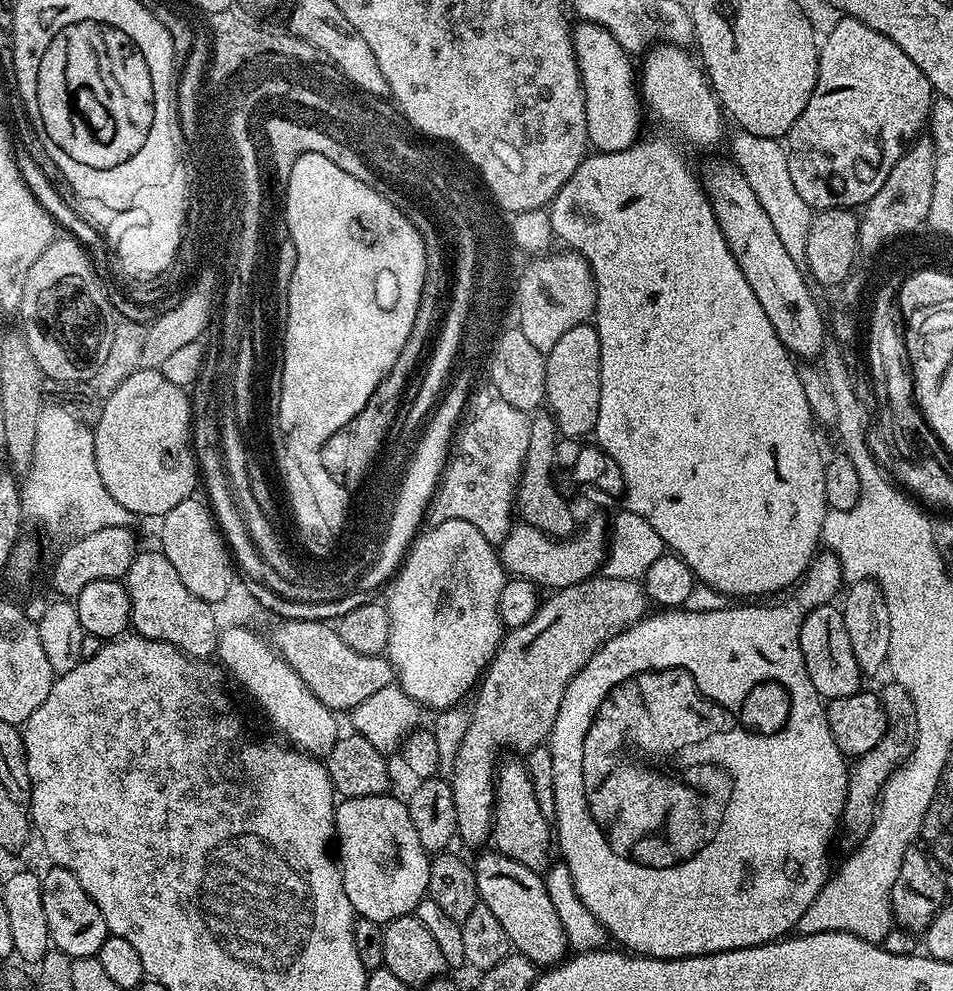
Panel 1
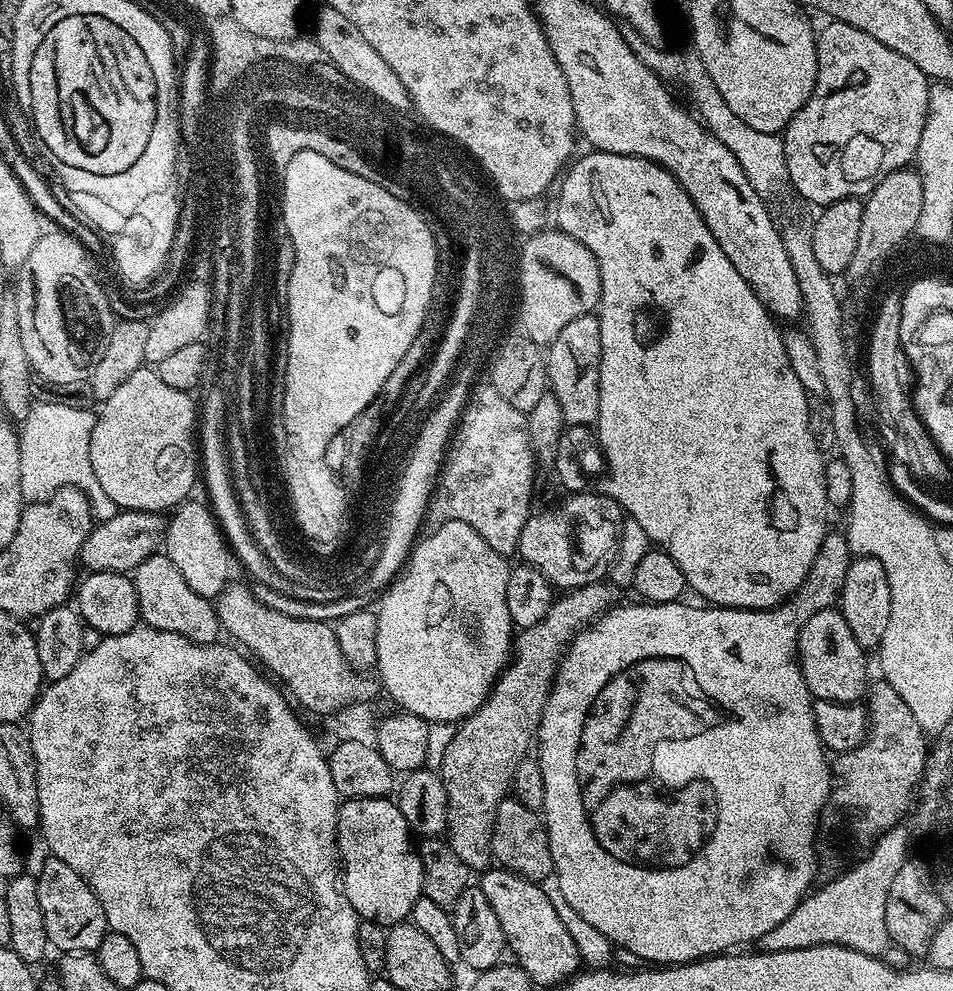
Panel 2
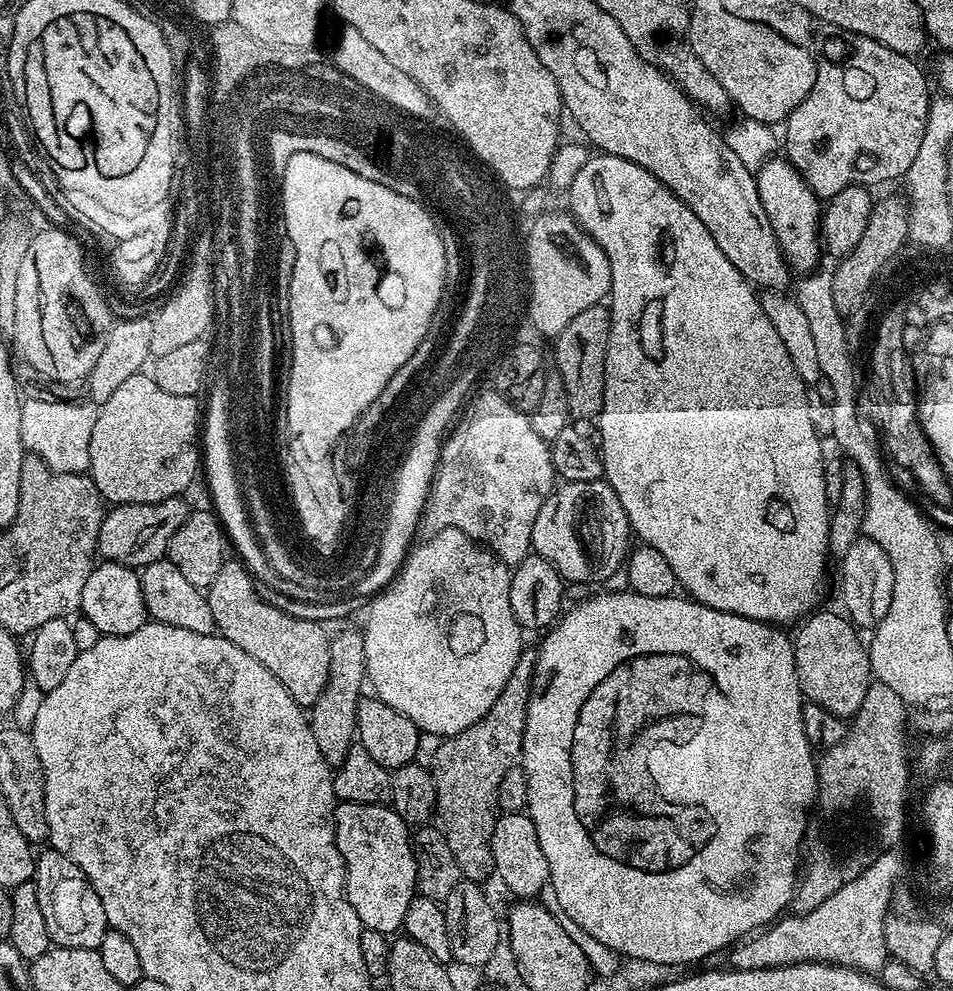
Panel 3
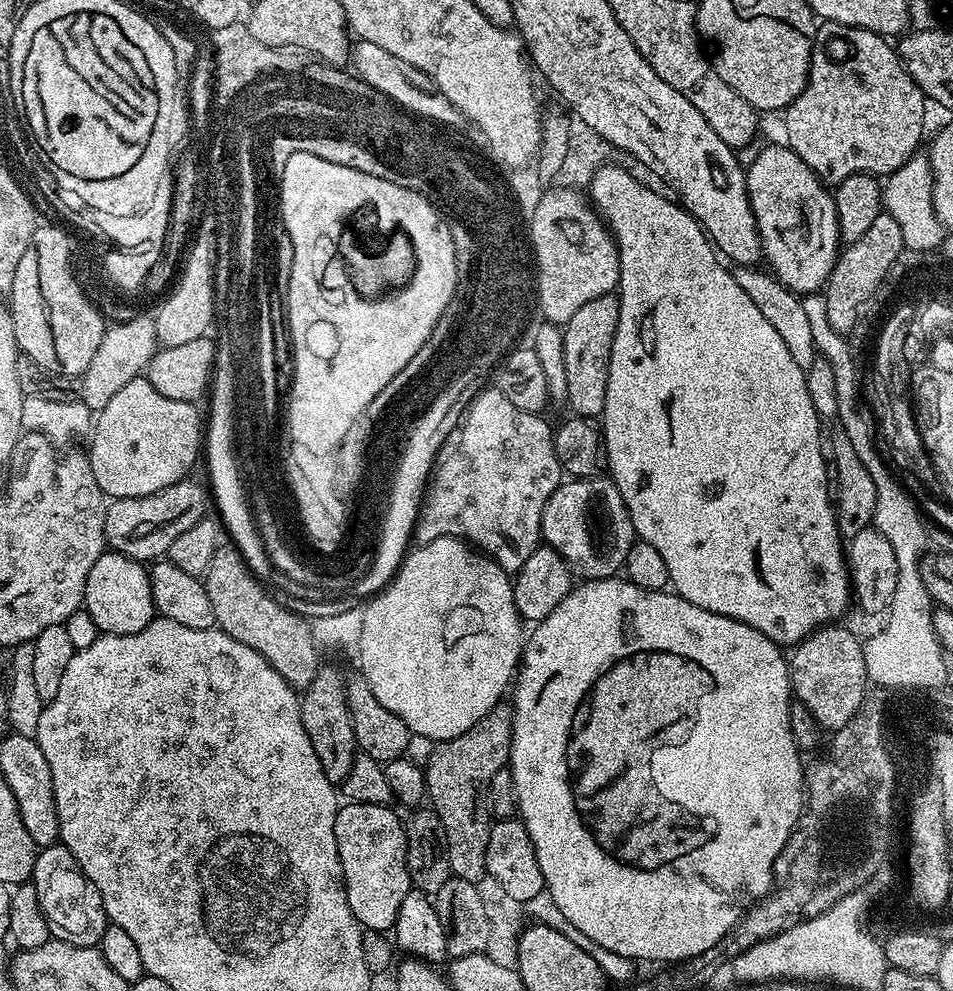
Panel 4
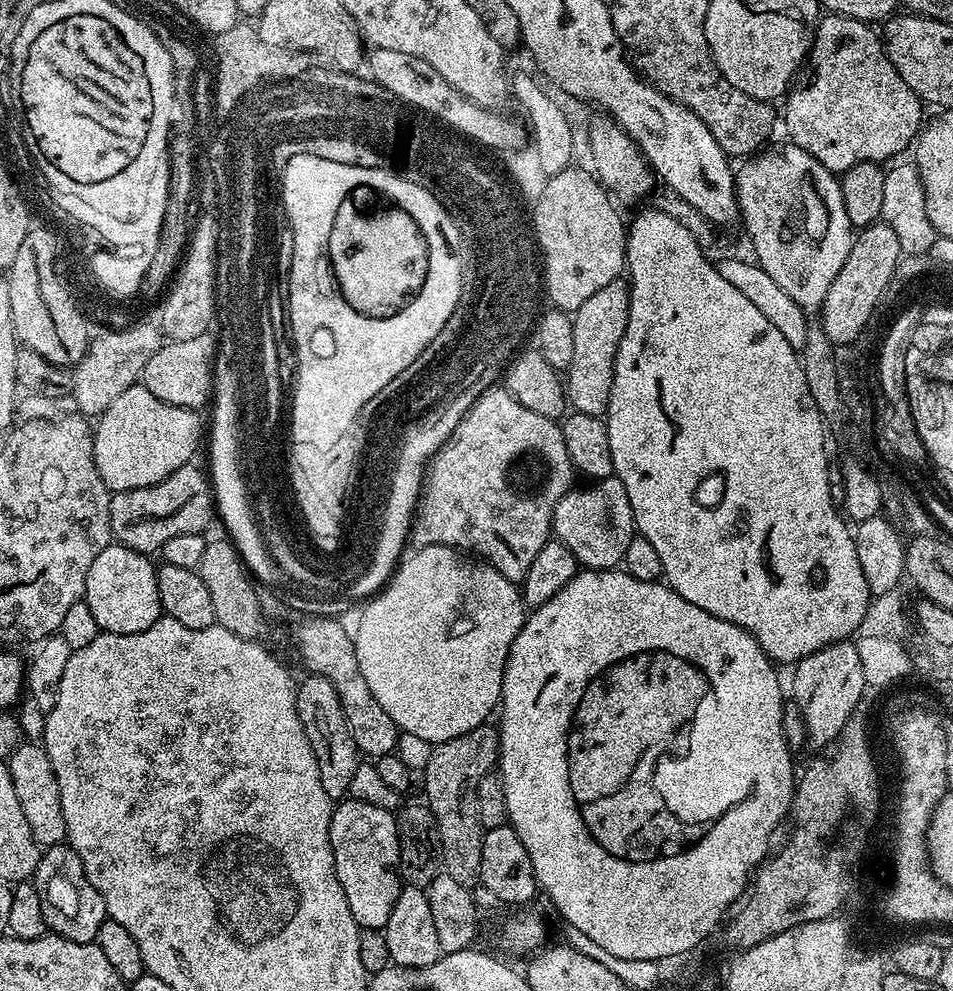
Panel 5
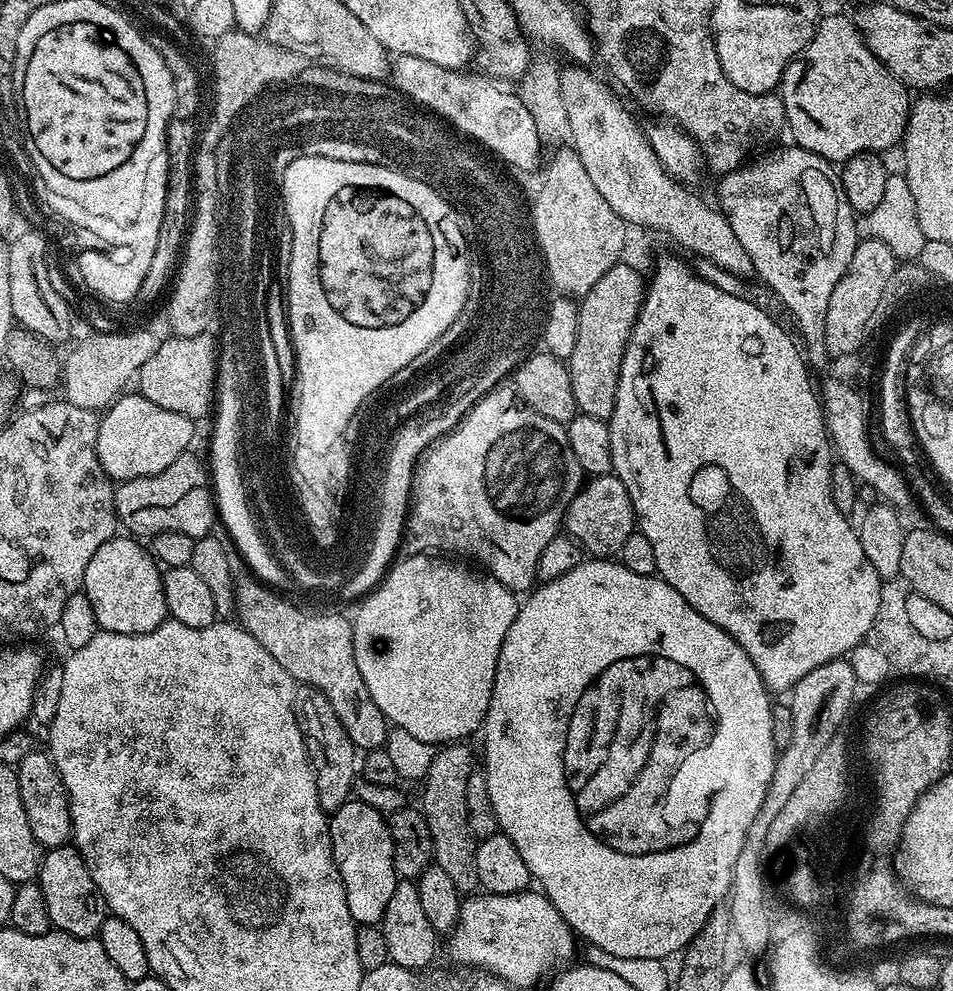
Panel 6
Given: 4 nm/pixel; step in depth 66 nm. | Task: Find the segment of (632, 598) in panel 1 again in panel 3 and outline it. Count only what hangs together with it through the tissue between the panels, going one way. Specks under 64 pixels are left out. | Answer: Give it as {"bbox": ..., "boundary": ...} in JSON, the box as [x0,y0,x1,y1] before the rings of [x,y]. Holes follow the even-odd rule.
{"bbox":[430,655,534,882],"boundary":[[[521,655],[518,666],[514,674],[510,674],[510,682],[498,694],[498,702],[474,722],[466,730],[458,734],[441,739],[438,746],[438,755],[434,757],[434,766],[430,769],[434,778],[434,790],[436,791],[435,815],[440,816],[438,821],[442,829],[444,838],[450,846],[450,851],[454,854],[454,861],[460,867],[463,879],[473,882],[484,882],[484,879],[495,873],[494,854],[492,853],[492,835],[496,825],[498,815],[498,786],[502,783],[502,778],[506,778],[506,770],[510,770],[519,761],[520,747],[524,737],[524,727],[526,726],[526,710],[528,709],[528,695],[532,692],[532,669],[534,660],[531,655]]]}

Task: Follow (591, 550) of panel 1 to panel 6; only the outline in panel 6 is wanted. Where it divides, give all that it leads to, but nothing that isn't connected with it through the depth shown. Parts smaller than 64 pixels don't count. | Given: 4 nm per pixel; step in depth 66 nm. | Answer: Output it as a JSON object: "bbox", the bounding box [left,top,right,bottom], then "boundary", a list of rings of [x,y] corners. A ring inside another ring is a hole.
{"bbox":[563,474,638,558],"boundary":[[[614,474],[592,476],[576,493],[564,515],[563,527],[567,535],[578,541],[585,553],[596,558],[612,558],[617,555],[637,527],[638,521],[630,494],[626,494],[626,486]]]}

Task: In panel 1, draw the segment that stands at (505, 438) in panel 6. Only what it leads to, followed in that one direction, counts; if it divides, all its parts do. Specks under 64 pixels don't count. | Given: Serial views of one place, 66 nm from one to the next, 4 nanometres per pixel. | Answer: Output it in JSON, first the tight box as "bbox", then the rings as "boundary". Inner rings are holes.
{"bbox":[426,390,530,546],"boundary":[[[498,390],[471,397],[466,412],[466,419],[450,440],[443,472],[427,504],[426,520],[429,525],[447,520],[470,522],[482,538],[499,546],[514,523],[516,485],[520,482],[526,446],[530,443],[530,416],[514,410]],[[478,408],[482,408],[482,418],[478,416]]]}

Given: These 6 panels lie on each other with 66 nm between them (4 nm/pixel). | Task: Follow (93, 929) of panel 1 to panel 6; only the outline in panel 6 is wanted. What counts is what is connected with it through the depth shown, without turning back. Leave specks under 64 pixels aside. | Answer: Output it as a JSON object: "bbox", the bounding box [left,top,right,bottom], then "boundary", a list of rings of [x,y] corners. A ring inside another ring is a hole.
{"bbox":[38,846,109,937],"boundary":[[[75,846],[47,849],[40,861],[38,883],[42,898],[46,898],[46,910],[50,910],[50,922],[55,931],[90,937],[99,933],[104,917],[109,915],[108,905],[94,878],[90,878],[90,870],[86,870],[86,862]]]}

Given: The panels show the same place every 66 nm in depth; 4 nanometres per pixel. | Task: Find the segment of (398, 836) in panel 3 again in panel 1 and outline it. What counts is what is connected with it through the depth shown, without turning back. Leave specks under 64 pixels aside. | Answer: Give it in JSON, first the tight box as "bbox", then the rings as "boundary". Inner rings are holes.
{"bbox":[336,794,430,925],"boundary":[[[392,794],[344,798],[336,805],[336,835],[340,881],[344,884],[346,898],[350,898],[353,913],[359,919],[386,925],[394,918],[411,916],[426,899],[430,882],[430,856],[422,842],[418,842],[418,830],[410,822],[408,805],[403,799],[395,800]]]}

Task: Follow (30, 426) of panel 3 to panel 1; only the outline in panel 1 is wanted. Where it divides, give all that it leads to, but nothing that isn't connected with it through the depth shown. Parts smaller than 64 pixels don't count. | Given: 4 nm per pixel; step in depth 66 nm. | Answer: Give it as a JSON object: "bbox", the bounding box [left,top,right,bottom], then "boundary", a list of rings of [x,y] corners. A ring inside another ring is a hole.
{"bbox":[20,404,132,538],"boundary":[[[48,404],[38,416],[34,458],[31,459],[29,471],[25,473],[26,480],[23,479],[20,484],[20,501],[25,517],[42,524],[48,533],[66,535],[66,538],[85,536],[113,526],[132,528],[132,512],[115,502],[99,477],[97,459],[94,458],[94,430],[73,411],[70,413],[66,409],[58,404]]]}

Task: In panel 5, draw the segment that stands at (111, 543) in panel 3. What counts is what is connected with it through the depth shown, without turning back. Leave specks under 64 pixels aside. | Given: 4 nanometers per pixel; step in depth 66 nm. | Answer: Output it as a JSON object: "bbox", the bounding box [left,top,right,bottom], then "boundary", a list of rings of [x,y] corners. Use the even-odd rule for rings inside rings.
{"bbox":[110,463,214,553],"boundary":[[[195,463],[174,470],[162,482],[138,490],[113,492],[110,502],[110,526],[115,543],[125,544],[135,552],[159,553],[170,538],[178,534],[201,534],[214,520],[214,489],[209,477],[196,469]]]}

